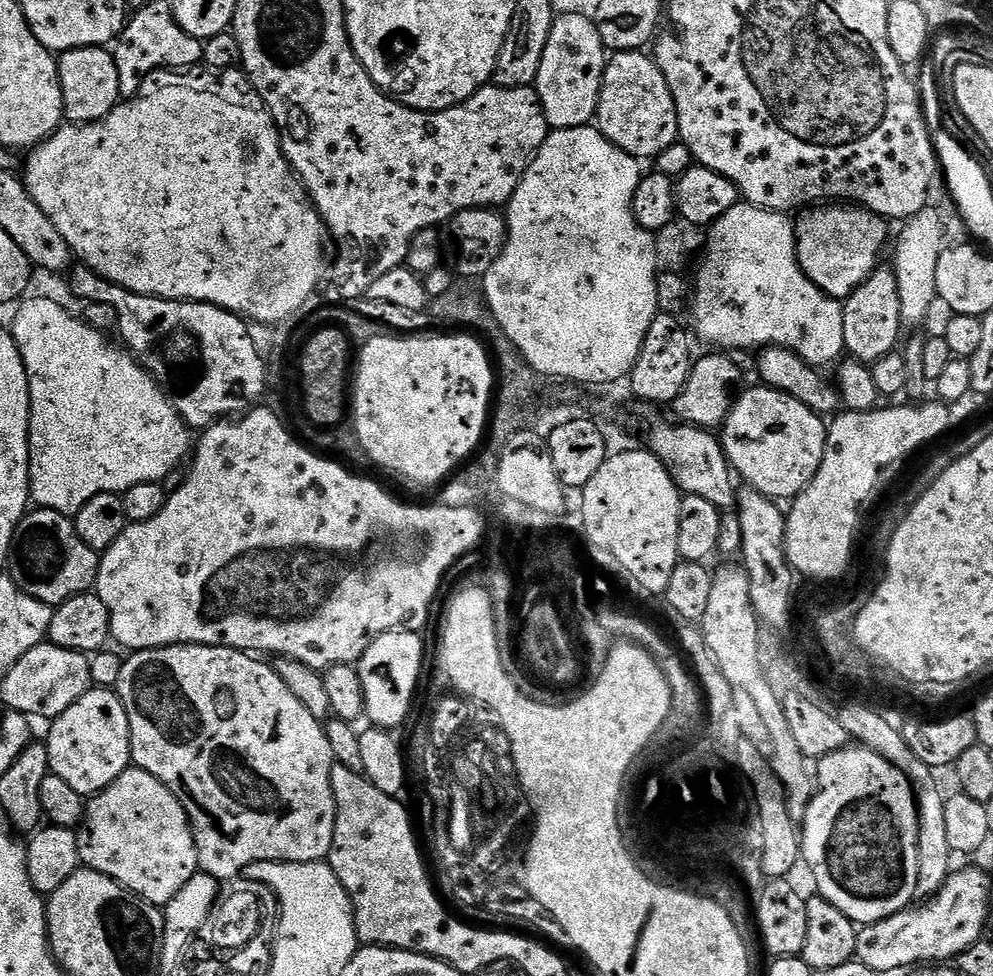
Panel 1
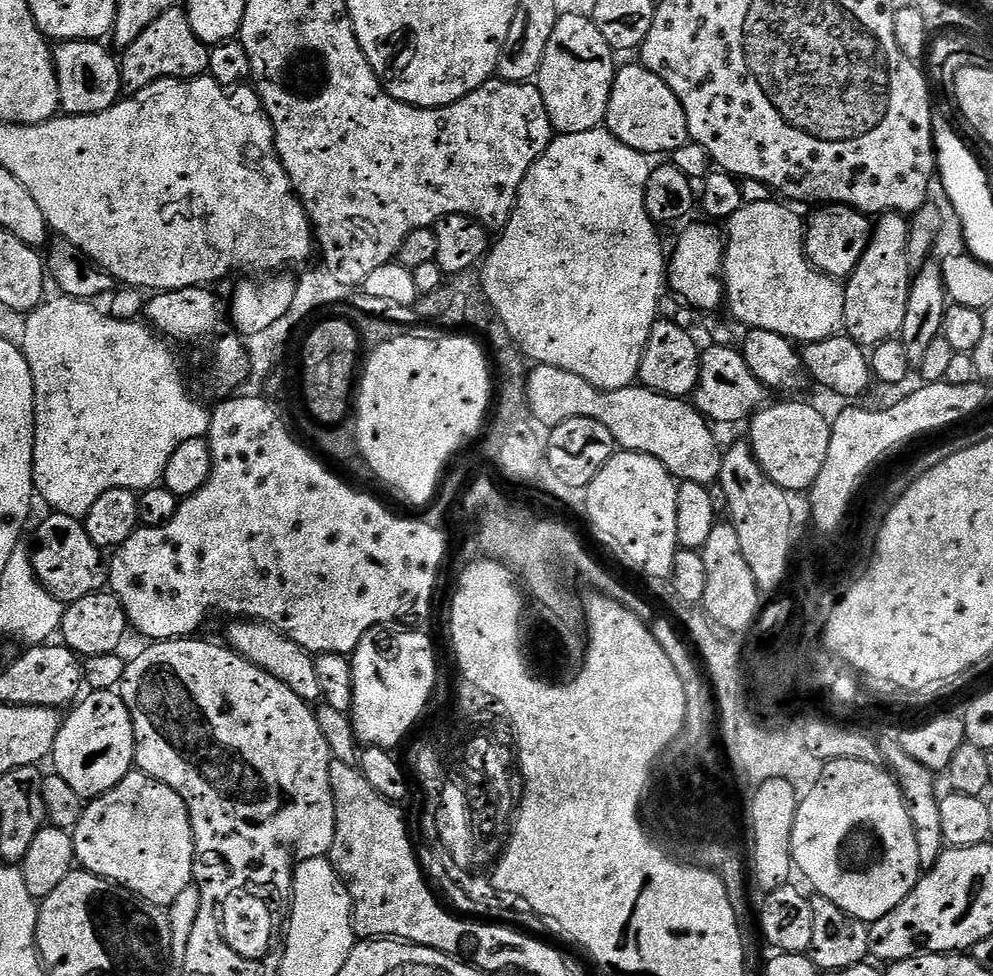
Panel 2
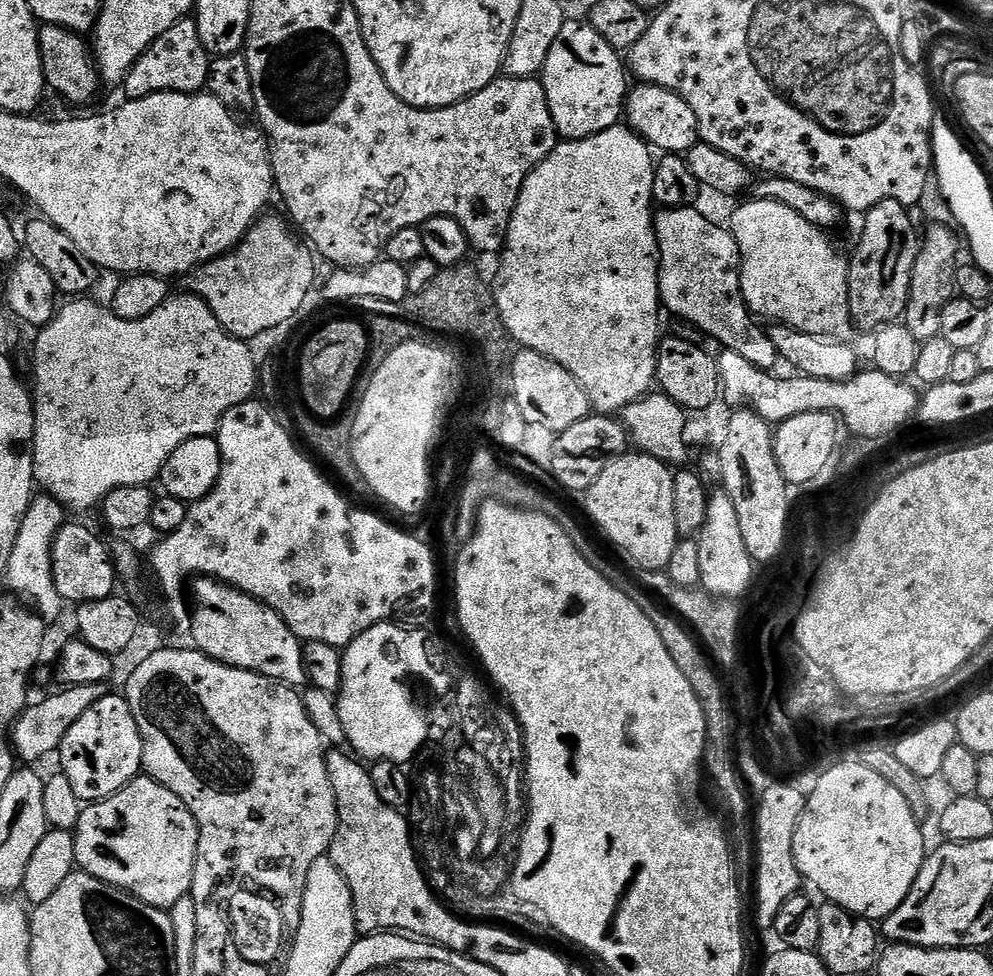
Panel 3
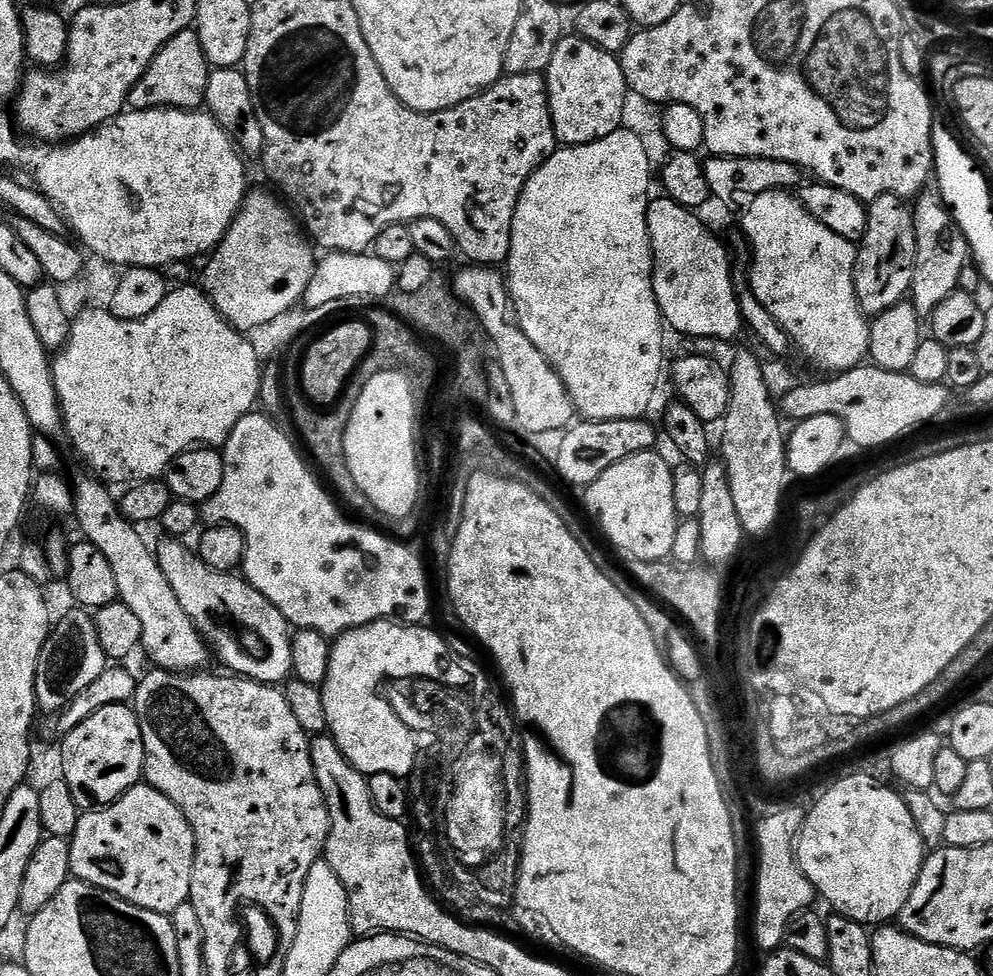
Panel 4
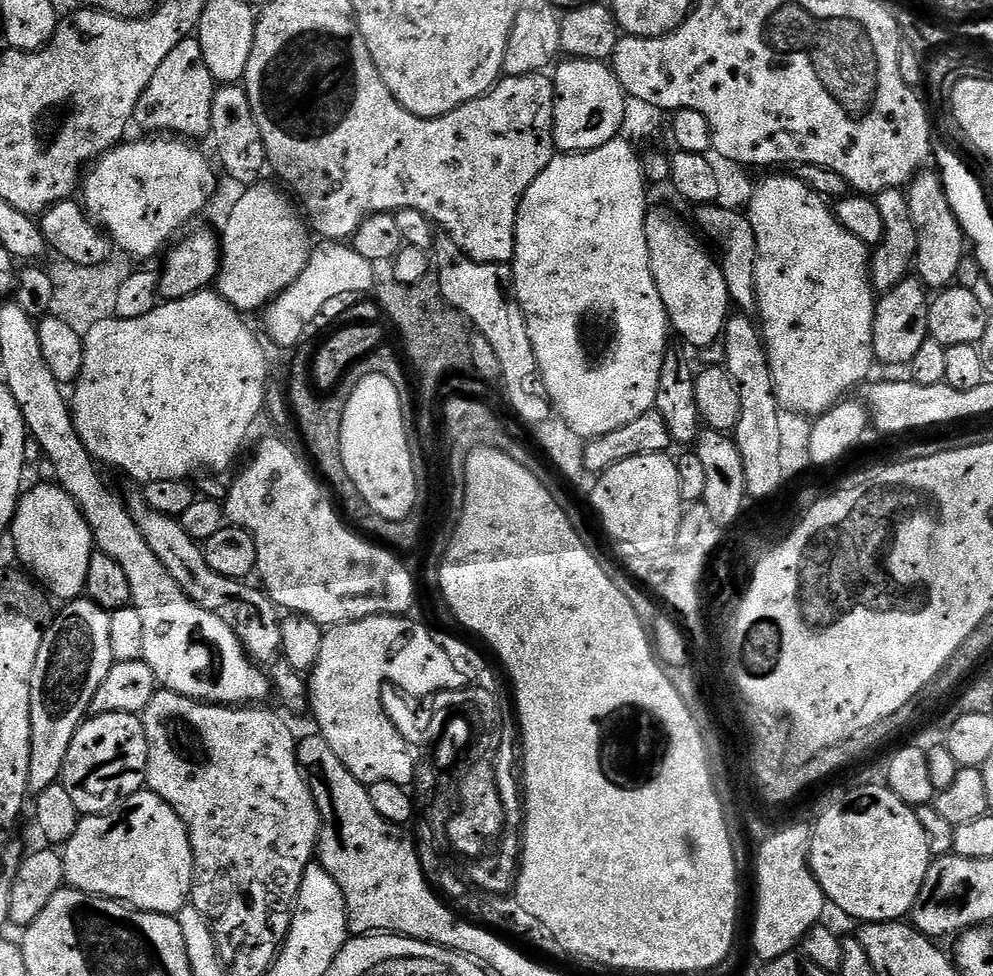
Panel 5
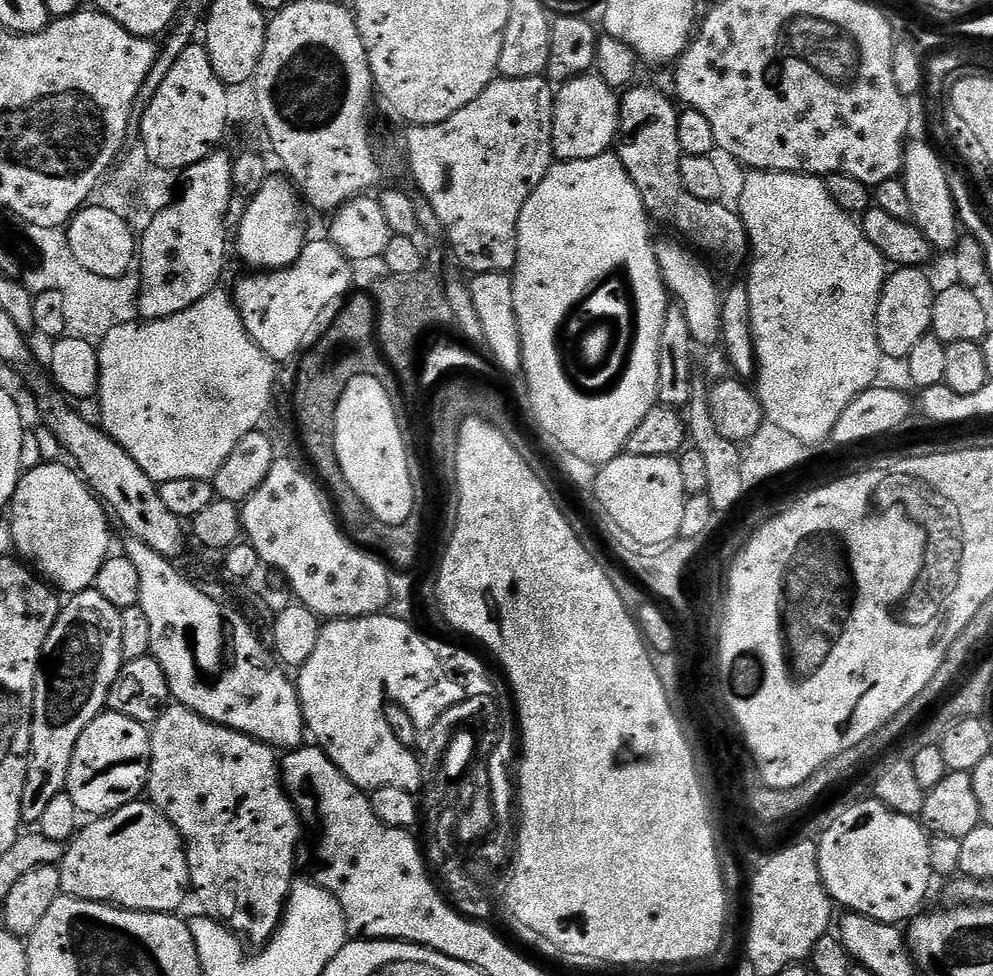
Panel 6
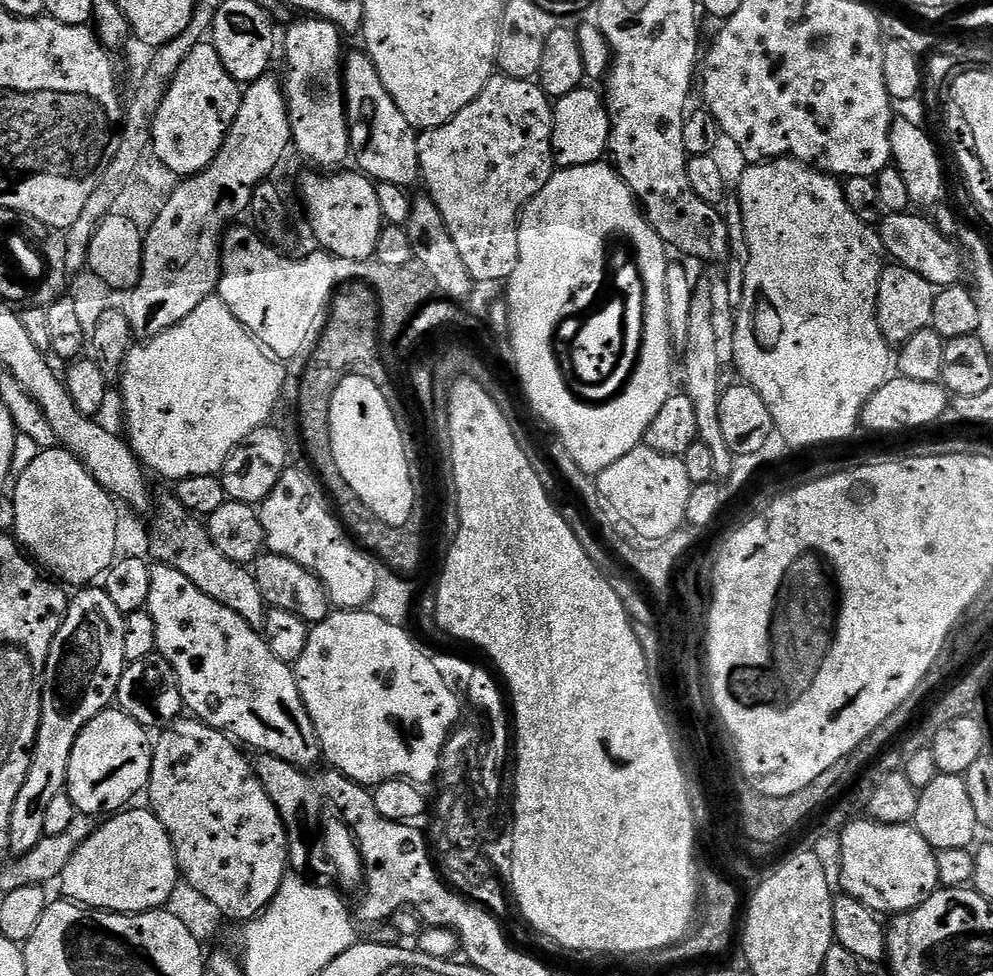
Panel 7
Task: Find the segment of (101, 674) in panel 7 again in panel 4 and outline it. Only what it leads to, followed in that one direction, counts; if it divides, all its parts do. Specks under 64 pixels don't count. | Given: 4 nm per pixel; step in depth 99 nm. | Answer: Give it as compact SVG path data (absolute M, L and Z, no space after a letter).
M75 610L55 621L52 633L48 636L46 646L40 655L38 670L36 671L36 702L41 713L52 712L59 714L64 707L90 682L98 679L104 669L109 667L110 661L102 650L102 642L98 642L96 621L87 611Z

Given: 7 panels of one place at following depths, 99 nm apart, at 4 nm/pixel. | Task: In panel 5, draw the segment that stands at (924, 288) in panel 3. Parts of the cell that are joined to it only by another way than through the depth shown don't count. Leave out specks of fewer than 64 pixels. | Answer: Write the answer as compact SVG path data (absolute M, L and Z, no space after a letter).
M921 170L916 173L906 191L910 202L910 218L914 218L914 226L918 234L918 250L914 265L915 275L929 290L947 288L958 274L959 263L966 256L966 237L960 228L959 220L947 201L946 190L939 171Z

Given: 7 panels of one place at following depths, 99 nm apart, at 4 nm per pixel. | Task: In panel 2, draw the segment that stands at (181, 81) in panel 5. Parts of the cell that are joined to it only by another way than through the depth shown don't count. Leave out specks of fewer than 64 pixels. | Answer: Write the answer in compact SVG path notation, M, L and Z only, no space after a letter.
M177 6L166 10L134 42L123 49L124 57L119 57L120 90L125 97L137 96L146 86L159 80L193 80L208 70L209 45L204 44L194 34L188 21L188 13L183 7Z

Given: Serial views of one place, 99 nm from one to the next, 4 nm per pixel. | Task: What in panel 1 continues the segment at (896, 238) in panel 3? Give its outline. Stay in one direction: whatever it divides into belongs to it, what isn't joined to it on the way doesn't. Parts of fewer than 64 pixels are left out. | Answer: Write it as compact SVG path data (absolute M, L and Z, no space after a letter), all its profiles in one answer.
M891 267L877 268L871 278L862 282L862 286L858 286L849 294L848 299L843 301L842 307L845 351L853 359L870 366L897 347L896 342L901 328L904 328L904 321L898 278Z

